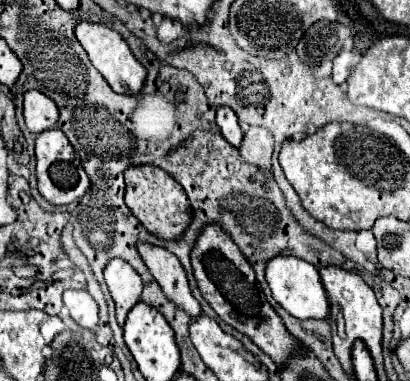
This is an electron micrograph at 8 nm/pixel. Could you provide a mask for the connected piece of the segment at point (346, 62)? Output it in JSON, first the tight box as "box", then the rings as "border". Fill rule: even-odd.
{"box":[332,50,360,84],"border":[[[342,50],[336,58],[334,58],[334,70],[332,70],[332,80],[336,84],[344,84],[350,76],[350,72],[354,70],[354,66],[358,64],[360,56],[356,52],[348,52],[348,50]]]}

